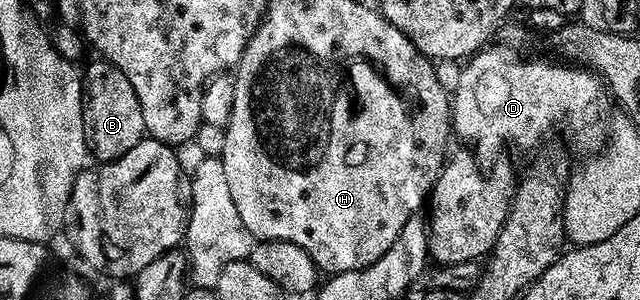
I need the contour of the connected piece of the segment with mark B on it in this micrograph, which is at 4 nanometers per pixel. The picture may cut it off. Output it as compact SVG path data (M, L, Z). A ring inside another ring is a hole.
M102 60L81 74L83 80L83 131L92 159L111 162L125 156L145 136L145 116L141 116L141 100L133 92L133 84L113 64Z

